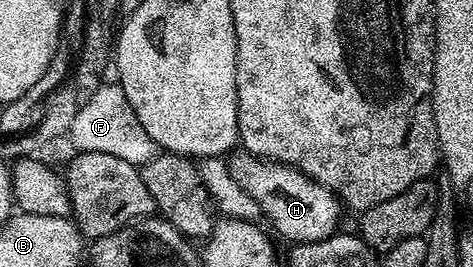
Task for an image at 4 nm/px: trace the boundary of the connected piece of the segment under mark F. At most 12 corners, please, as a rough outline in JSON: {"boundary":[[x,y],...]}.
{"boundary":[[102,84],[67,135],[77,152],[145,166],[159,153],[119,84]]}

